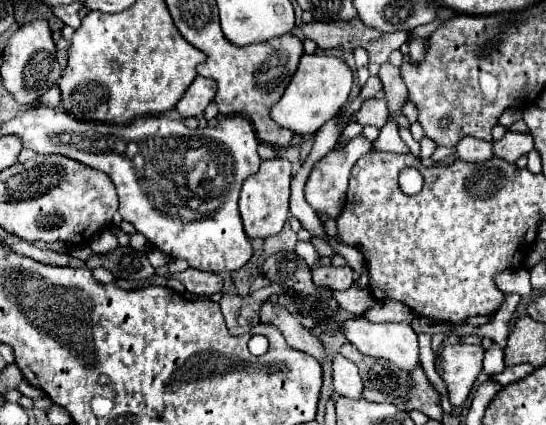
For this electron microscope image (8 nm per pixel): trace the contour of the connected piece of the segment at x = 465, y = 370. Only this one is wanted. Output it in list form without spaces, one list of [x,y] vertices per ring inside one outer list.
[[[447,344],[439,350],[435,369],[445,380],[449,388],[449,402],[453,406],[461,406],[483,370],[483,354],[481,344]]]

